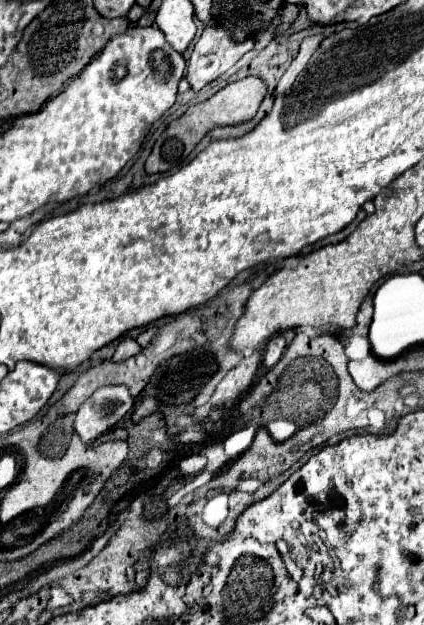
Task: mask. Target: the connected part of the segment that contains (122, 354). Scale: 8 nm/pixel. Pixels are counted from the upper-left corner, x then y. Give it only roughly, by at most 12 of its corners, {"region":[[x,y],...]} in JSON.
{"region":[[121,340],[113,360],[123,362],[141,352],[135,340]]}

